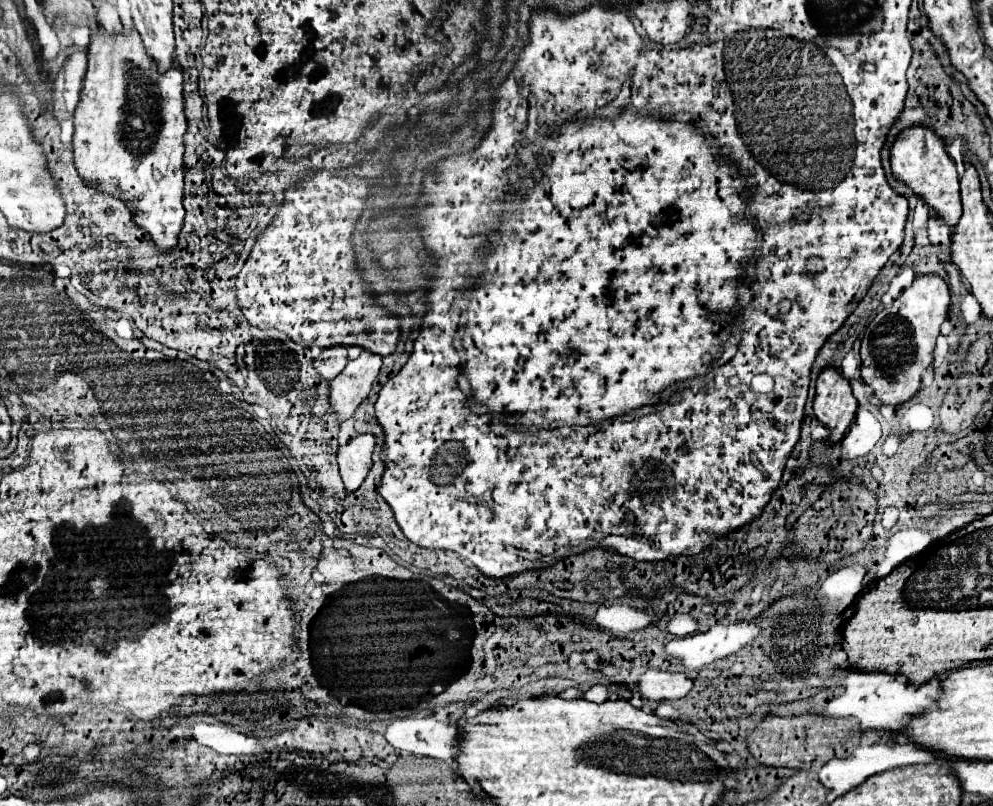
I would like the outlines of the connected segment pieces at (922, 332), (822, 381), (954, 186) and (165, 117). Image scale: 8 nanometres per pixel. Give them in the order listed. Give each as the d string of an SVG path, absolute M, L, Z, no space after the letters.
M933 274L917 276L913 286L903 290L893 306L881 310L867 326L861 340L861 380L871 386L881 404L899 408L917 396L923 374L935 360L937 336L941 334L941 324L947 320L949 306L951 296L945 280Z
M827 368L819 374L813 410L817 420L829 428L825 442L829 446L841 442L855 418L857 400L851 392L851 384L835 368Z
M923 126L907 128L899 134L891 148L891 168L893 176L907 184L913 194L921 196L923 202L945 220L949 228L955 228L961 218L961 200L959 200L959 176L955 170L955 162L945 152L943 140L935 132L929 132Z
M99 28L91 34L89 46L89 68L83 82L81 100L75 110L75 166L85 184L99 192L111 194L131 210L133 222L143 228L159 252L171 252L177 246L179 232L183 226L183 134L187 120L183 114L183 72L179 66L171 68L161 76L153 68L153 60L145 56L141 38L133 30L131 34L101 34Z

